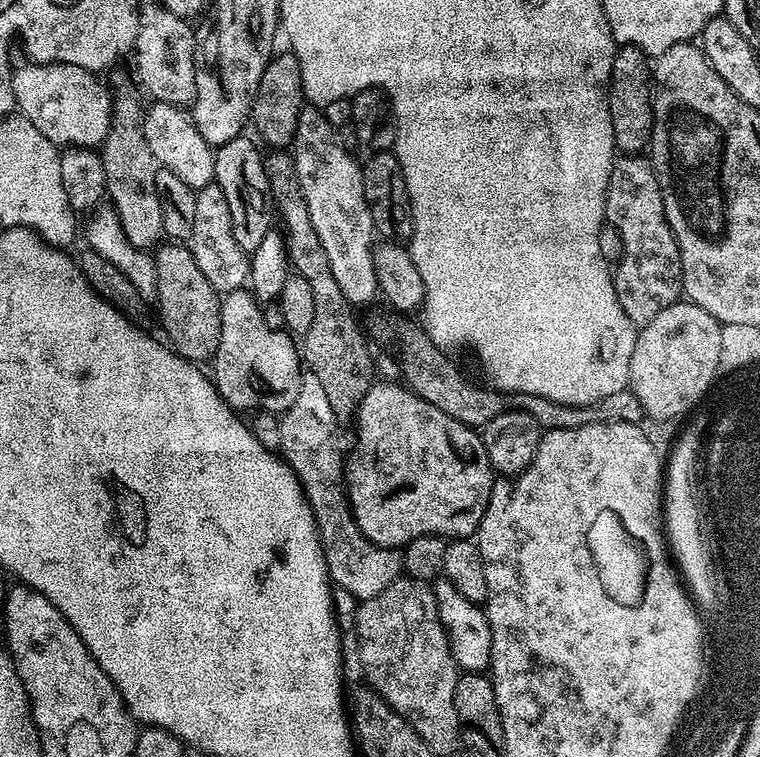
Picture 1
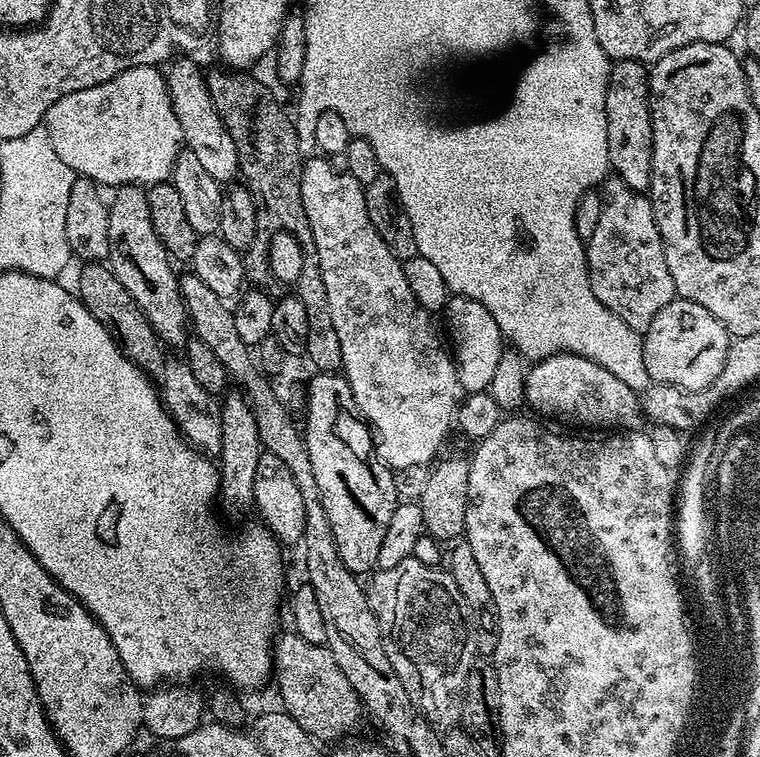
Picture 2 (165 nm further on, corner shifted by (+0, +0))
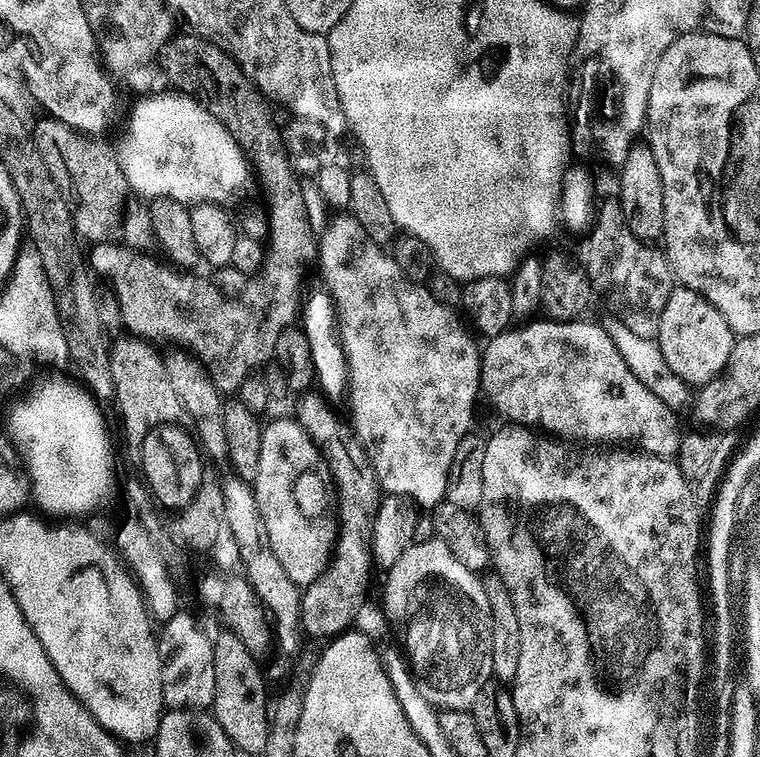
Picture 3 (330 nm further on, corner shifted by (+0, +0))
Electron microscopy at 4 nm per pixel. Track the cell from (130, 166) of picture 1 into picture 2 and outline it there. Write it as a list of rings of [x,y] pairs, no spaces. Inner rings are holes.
[[[126,184],[115,189],[116,197],[108,204],[108,217],[110,218],[110,254],[107,263],[110,265],[112,273],[126,286],[130,298],[138,302],[142,314],[150,322],[150,326],[156,331],[156,335],[169,349],[183,349],[190,339],[190,321],[188,312],[184,307],[183,294],[180,293],[180,281],[176,274],[174,261],[162,246],[158,234],[154,230],[154,222],[151,221],[150,206],[148,205],[148,193],[143,187],[135,184]]]

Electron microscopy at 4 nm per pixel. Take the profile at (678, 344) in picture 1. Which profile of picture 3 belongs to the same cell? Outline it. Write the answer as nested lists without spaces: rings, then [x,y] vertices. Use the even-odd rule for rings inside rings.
[[[676,286],[670,298],[666,298],[666,310],[662,310],[655,341],[662,350],[662,358],[666,358],[666,366],[670,366],[678,378],[685,380],[689,386],[703,386],[709,384],[726,366],[734,334],[726,318],[722,318],[722,314],[718,314],[706,298],[694,290]]]

